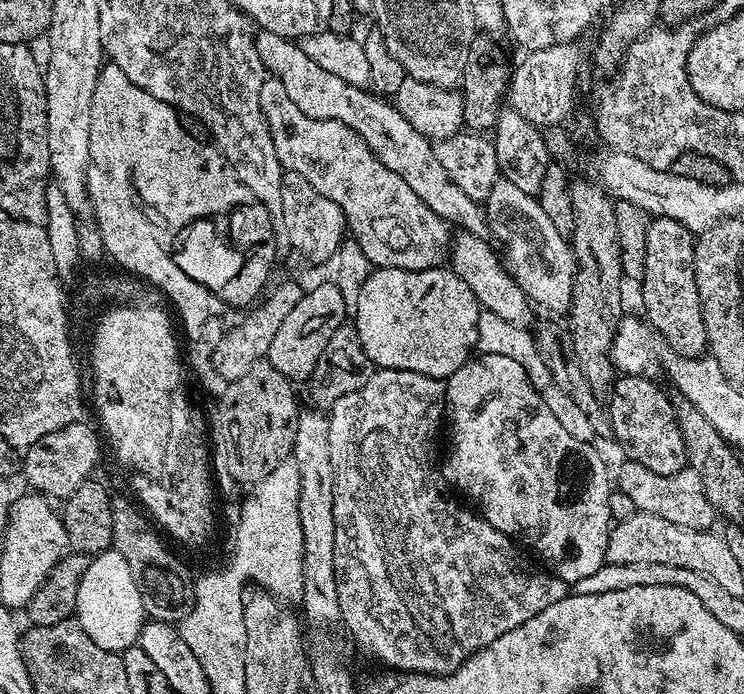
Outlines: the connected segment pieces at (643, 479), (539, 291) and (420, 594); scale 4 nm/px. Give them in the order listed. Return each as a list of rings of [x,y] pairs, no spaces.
[[[625,459],[623,463],[618,488],[630,498],[635,511],[654,514],[658,518],[666,518],[666,522],[674,522],[674,526],[686,526],[699,532],[709,531],[712,523],[718,520],[718,513],[706,498],[701,476],[692,468],[683,468],[678,470],[678,474],[663,476],[654,474],[654,470],[646,470],[646,466],[630,459]]]
[[[500,178],[483,200],[482,207],[491,239],[502,249],[503,265],[529,301],[552,312],[567,313],[572,306],[572,288],[576,285],[576,259],[571,243],[554,227],[554,222],[550,222],[539,199],[518,190],[514,182]]]
[[[376,368],[370,382],[366,382],[362,390],[346,394],[346,398],[338,398],[328,416],[334,490],[334,574],[337,576],[338,606],[341,607],[342,624],[346,630],[348,627],[353,638],[358,643],[365,644],[388,670],[395,670],[397,673],[425,672],[431,676],[446,676],[463,666],[475,652],[482,651],[498,638],[502,638],[502,634],[530,622],[534,614],[542,614],[546,606],[554,606],[554,602],[562,602],[562,598],[570,595],[569,589],[562,586],[555,576],[544,570],[539,572],[523,556],[525,553],[510,537],[494,530],[494,526],[490,526],[490,522],[486,522],[484,517],[471,507],[463,508],[455,495],[452,497],[444,493],[445,485],[438,467],[438,456],[436,460],[436,435],[440,432],[440,420],[442,424],[442,417],[446,412],[444,386],[445,381],[434,376],[397,368]]]

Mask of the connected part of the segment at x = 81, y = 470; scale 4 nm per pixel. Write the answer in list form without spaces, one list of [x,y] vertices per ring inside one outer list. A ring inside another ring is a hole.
[[[77,422],[62,430],[54,430],[54,434],[46,434],[46,438],[38,438],[34,446],[23,449],[22,472],[24,480],[33,493],[41,493],[56,502],[68,499],[78,486],[93,475],[96,463],[100,460],[100,440],[96,432],[85,422]]]

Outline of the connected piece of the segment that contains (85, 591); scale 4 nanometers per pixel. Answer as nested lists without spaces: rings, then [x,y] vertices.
[[[109,550],[89,559],[86,574],[82,574],[82,582],[78,582],[74,620],[102,650],[123,653],[139,641],[146,623],[144,597],[122,554]]]

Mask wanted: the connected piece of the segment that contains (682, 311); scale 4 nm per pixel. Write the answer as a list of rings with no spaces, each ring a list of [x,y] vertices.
[[[657,216],[648,225],[646,232],[646,266],[644,279],[639,281],[640,296],[644,299],[644,312],[648,323],[660,333],[660,337],[668,343],[679,356],[698,358],[709,351],[710,345],[706,334],[706,322],[702,322],[702,306],[696,281],[696,240],[682,222],[674,218]]]

